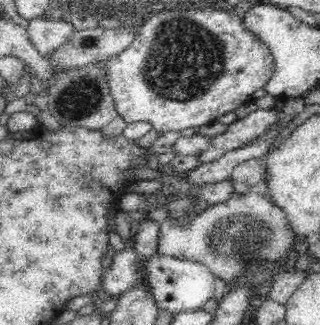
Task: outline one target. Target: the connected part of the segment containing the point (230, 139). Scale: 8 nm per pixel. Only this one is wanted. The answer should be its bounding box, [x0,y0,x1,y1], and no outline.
[196,109,279,165]

